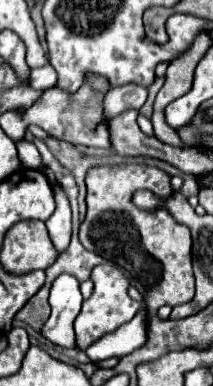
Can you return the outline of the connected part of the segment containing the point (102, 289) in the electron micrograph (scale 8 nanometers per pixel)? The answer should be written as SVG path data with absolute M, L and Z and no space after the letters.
M113 263L97 265L91 273L93 279L93 293L89 299L83 301L81 313L75 319L75 337L77 337L77 349L87 349L93 341L97 341L99 337L119 329L119 325L125 325L127 321L131 321L131 317L135 317L135 313L139 313L141 303L133 301L127 295L129 289L129 281L127 275L121 268Z

